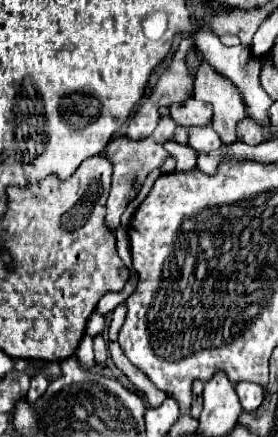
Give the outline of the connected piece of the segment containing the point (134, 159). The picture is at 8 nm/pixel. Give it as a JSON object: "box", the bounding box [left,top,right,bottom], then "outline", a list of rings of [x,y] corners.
{"box":[105,116,175,230],"outline":[[[161,116],[159,124],[157,124],[157,128],[153,130],[151,136],[147,136],[143,140],[129,140],[127,136],[121,136],[121,138],[115,138],[107,144],[105,156],[113,164],[113,186],[111,186],[111,194],[109,194],[109,200],[107,200],[107,214],[105,214],[107,228],[113,230],[113,228],[119,226],[119,218],[121,218],[123,210],[139,194],[147,174],[151,170],[163,166],[165,158],[169,156],[167,150],[163,148],[163,142],[173,138],[173,130],[175,130],[175,122],[171,120],[171,116]]]}

